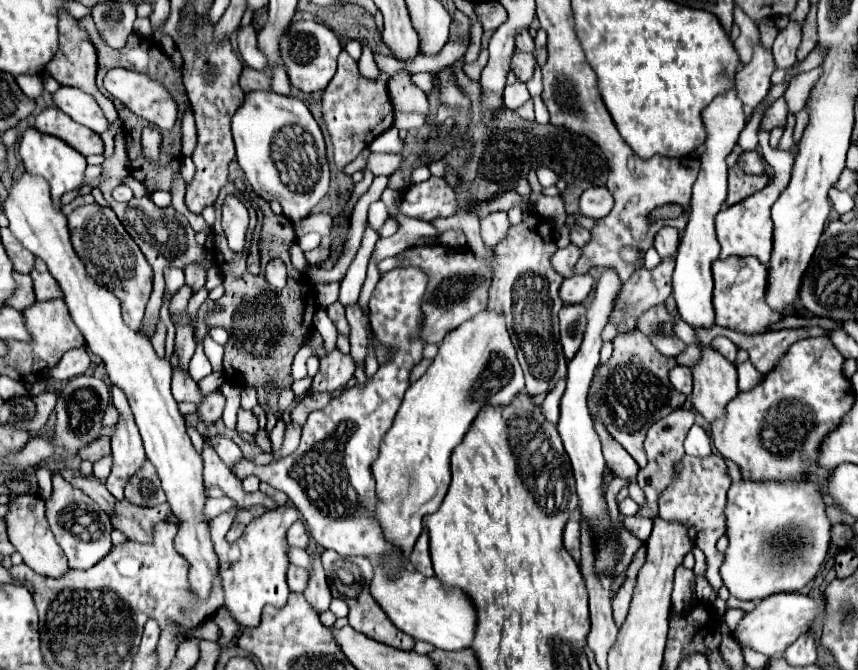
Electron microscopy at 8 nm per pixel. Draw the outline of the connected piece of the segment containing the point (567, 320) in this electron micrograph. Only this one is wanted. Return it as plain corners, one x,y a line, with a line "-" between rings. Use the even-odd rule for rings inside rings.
584,304
574,306
562,306
560,310
560,342
566,354
566,360
572,360
572,356
578,352
582,338
584,338

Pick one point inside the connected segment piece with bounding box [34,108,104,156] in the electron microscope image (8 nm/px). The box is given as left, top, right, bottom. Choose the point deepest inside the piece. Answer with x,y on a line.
52,121

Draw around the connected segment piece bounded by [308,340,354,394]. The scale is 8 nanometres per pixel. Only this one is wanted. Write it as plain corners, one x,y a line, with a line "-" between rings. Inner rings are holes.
320,340
312,342
312,350
320,360
320,372
314,376
308,394
332,392
340,386
346,386
346,382
354,376
354,360
348,354
342,354
338,348
326,352
324,342

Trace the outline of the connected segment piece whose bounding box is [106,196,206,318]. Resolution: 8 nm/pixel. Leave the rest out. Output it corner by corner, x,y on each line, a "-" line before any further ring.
112,196
106,198
106,202
110,204
110,208
116,212
116,216
122,220
126,232
134,238
134,242
140,246
140,250
144,252
146,260
150,262
150,266
154,268
154,292
150,296
148,308
146,308
146,316
158,316
158,310
162,306
162,294
164,294
164,268
184,268
188,262
196,262
196,260
204,260
206,262
206,254
204,248
196,242
196,232
190,226
188,218
180,212
176,212
172,206
168,208
160,208
152,202
152,198
144,196
144,198
132,198
130,202
116,202

